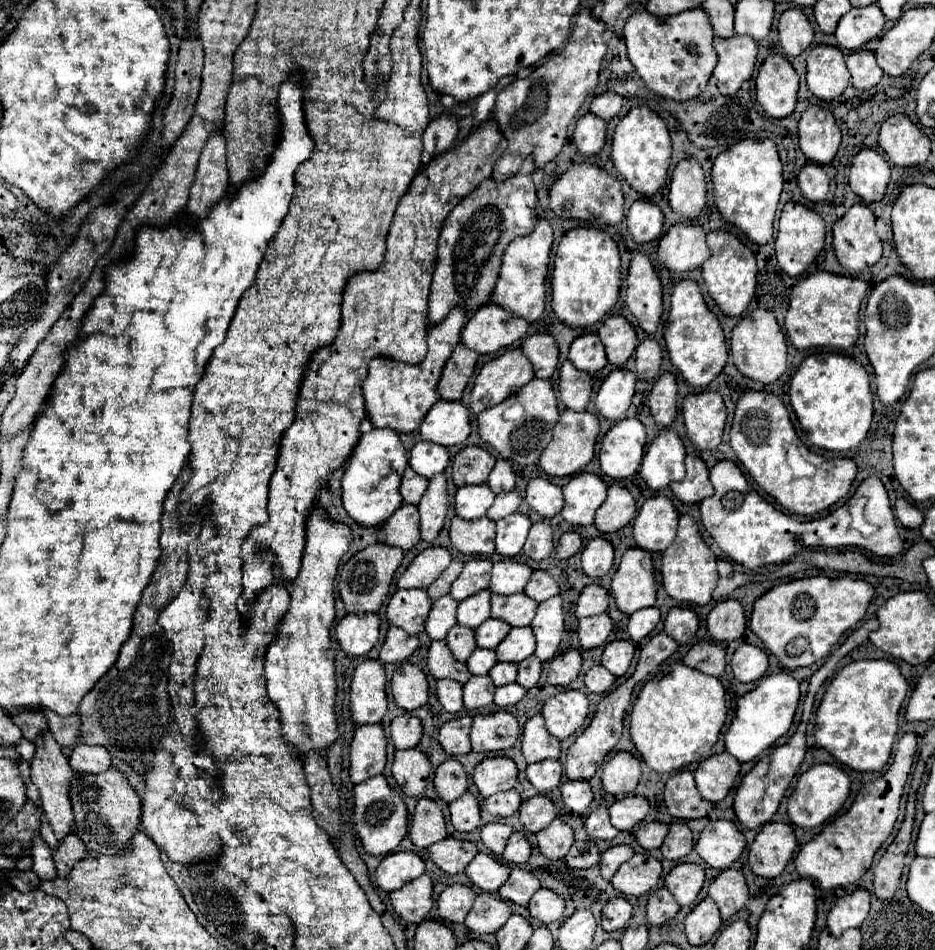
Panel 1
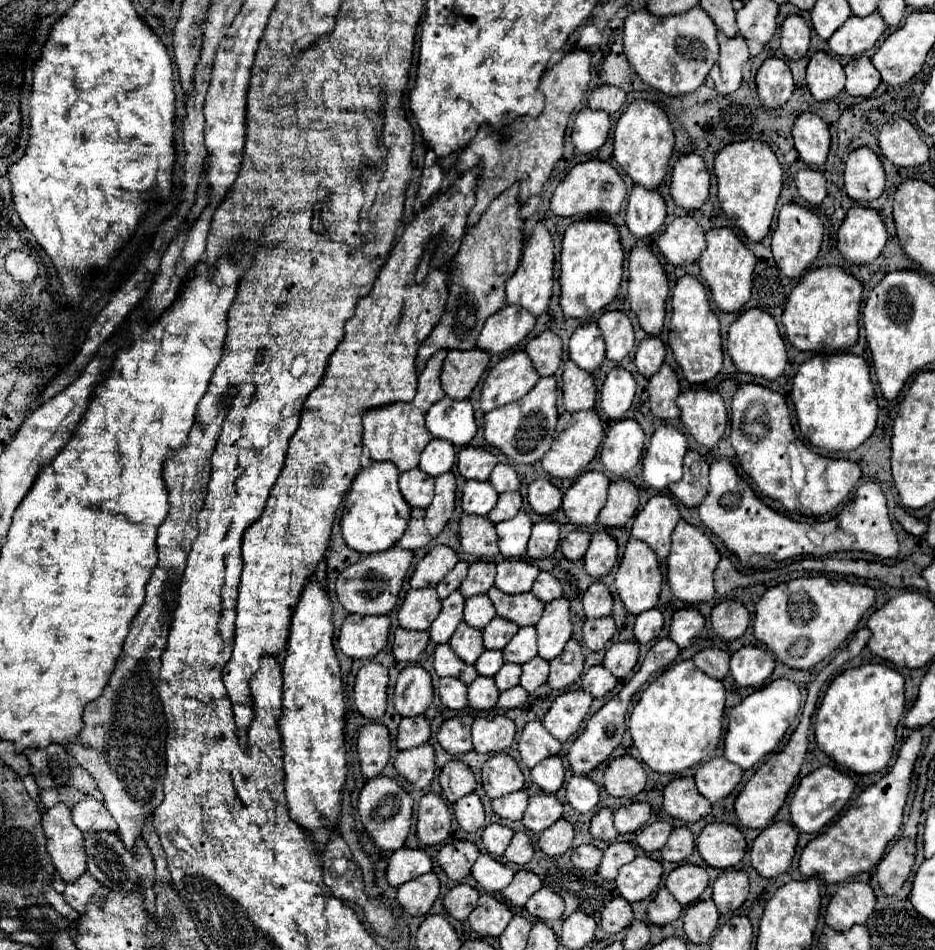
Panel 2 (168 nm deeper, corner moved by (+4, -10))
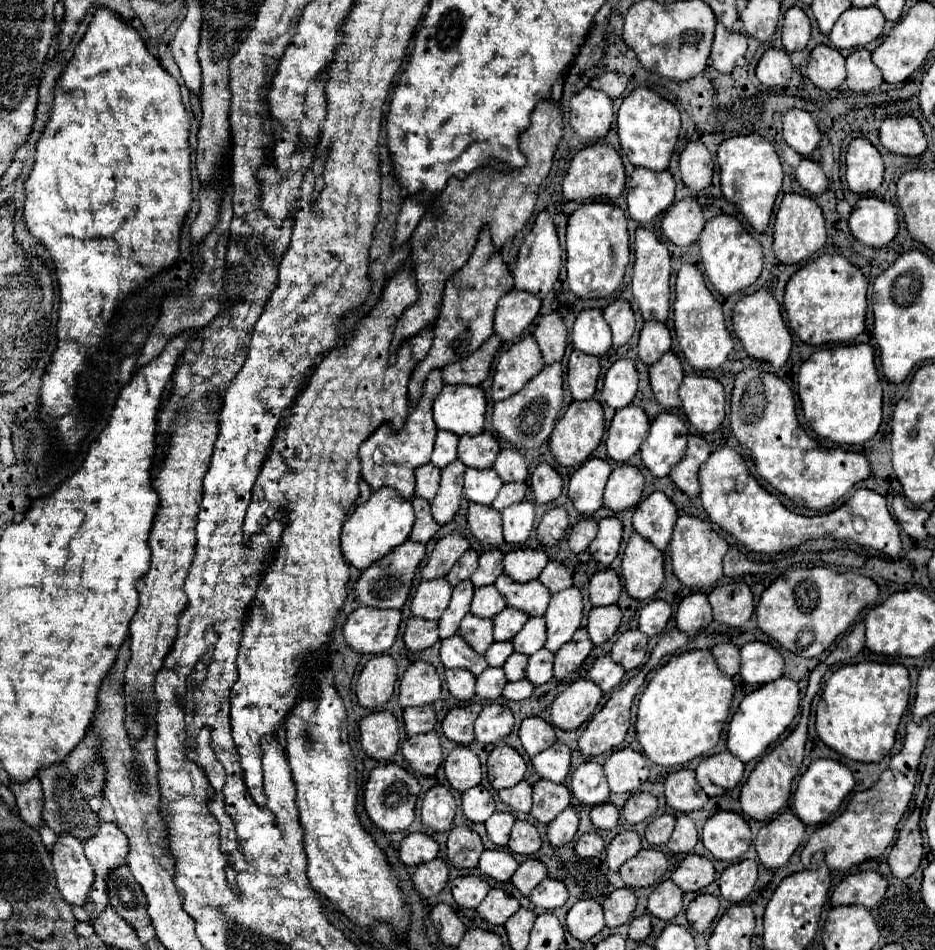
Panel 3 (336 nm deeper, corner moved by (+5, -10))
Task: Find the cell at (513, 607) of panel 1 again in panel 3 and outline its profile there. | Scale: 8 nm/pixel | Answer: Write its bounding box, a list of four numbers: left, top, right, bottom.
[496,575,550,617]

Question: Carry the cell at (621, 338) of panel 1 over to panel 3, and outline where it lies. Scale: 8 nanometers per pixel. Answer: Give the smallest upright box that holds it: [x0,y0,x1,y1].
[604,299,634,345]

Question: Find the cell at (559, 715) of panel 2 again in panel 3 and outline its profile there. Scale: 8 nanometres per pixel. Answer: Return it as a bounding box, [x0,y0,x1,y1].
[552,677,602,731]

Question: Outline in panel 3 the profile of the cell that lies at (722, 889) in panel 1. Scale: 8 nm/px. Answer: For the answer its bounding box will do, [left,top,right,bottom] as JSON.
[720,859,758,903]

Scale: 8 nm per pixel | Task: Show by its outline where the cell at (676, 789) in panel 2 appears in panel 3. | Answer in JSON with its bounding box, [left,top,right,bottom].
[664,767,708,813]

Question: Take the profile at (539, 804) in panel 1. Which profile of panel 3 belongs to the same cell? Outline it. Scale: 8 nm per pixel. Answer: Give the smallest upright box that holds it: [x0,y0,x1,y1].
[530,779,570,823]

